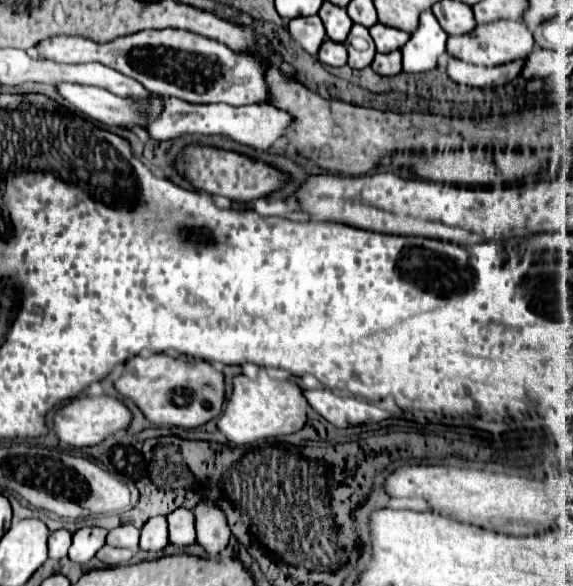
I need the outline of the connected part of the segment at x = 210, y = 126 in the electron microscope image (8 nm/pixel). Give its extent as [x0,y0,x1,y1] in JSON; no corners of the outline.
[147,98,293,150]

